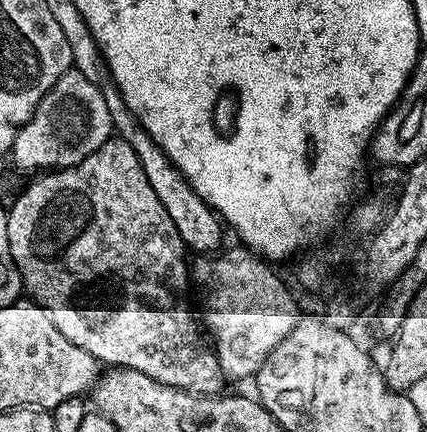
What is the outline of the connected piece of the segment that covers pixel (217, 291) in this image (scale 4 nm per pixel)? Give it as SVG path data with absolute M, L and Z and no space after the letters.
M243 245L222 250L213 258L196 256L189 273L203 297L204 328L210 337L220 369L228 380L254 378L275 346L300 323L299 307L264 258Z

